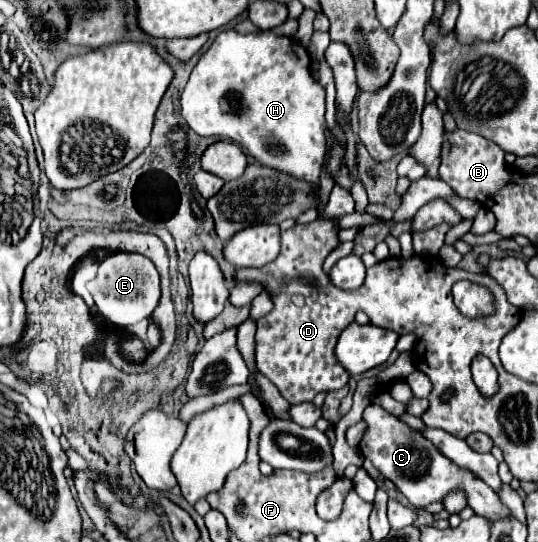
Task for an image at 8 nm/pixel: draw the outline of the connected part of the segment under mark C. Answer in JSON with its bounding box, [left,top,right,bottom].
[358,404,510,518]

